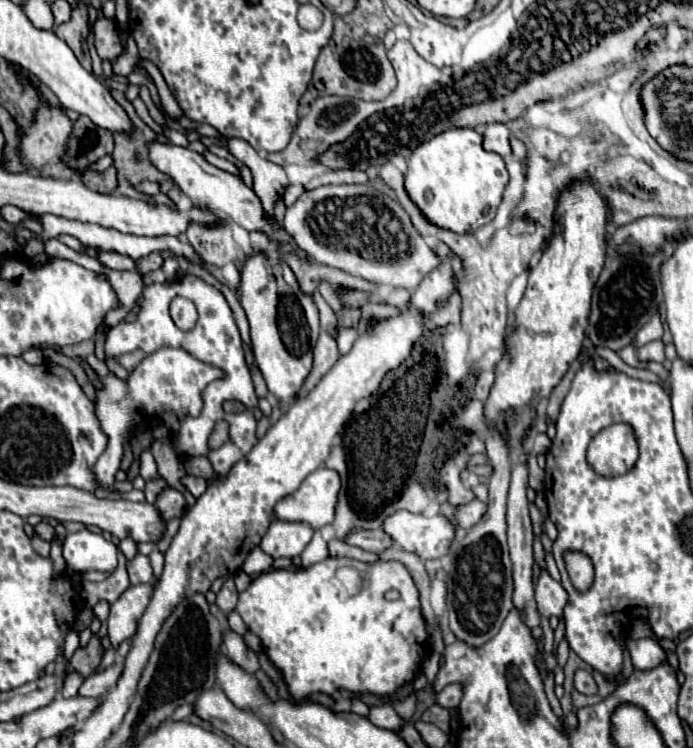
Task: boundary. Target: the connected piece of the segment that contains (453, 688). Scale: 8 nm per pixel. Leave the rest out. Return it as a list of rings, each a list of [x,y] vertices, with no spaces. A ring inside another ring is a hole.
[[[450,683],[438,693],[436,703],[440,703],[442,707],[450,707],[452,709],[452,707],[458,707],[460,699],[462,699],[462,685],[460,683]]]

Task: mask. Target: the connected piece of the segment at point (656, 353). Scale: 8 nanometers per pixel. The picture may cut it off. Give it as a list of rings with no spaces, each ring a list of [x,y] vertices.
[[[656,339],[656,341],[650,341],[650,343],[642,345],[642,347],[638,347],[636,357],[638,357],[638,361],[664,363],[664,343],[662,343],[662,339]]]

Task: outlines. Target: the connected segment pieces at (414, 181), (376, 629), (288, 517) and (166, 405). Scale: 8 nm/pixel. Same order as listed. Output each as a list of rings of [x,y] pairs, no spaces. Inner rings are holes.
[[[468,127],[448,129],[438,133],[434,139],[418,145],[408,159],[406,171],[406,191],[420,211],[438,227],[450,229],[454,233],[472,233],[482,225],[490,223],[496,215],[498,205],[502,203],[504,189],[508,185],[508,171],[504,159],[498,153],[488,153],[482,147],[482,135]]]
[[[328,557],[308,569],[270,569],[260,573],[250,587],[240,593],[236,611],[242,615],[246,627],[262,639],[266,655],[284,673],[292,699],[306,699],[316,691],[332,695],[336,689],[354,693],[368,691],[386,697],[410,681],[430,655],[430,635],[422,619],[418,589],[406,567],[398,561],[362,563],[348,557]],[[344,565],[356,567],[368,575],[368,587],[354,597],[350,597],[334,577],[336,569]],[[390,589],[400,591],[400,599],[388,601],[384,595]]]
[[[320,467],[314,473],[310,473],[294,493],[286,495],[284,499],[280,499],[274,505],[274,519],[306,523],[312,529],[320,529],[334,521],[334,503],[336,501],[338,501],[338,473],[332,469]]]
[[[164,347],[156,353],[148,355],[136,369],[130,373],[128,381],[118,379],[116,375],[108,375],[102,379],[102,389],[96,391],[96,415],[102,423],[102,429],[108,435],[108,447],[100,455],[100,459],[94,463],[92,473],[98,487],[112,487],[116,471],[120,469],[122,461],[122,449],[124,441],[130,439],[130,429],[134,425],[148,425],[150,421],[158,421],[158,415],[164,415],[166,411],[174,411],[180,419],[184,415],[198,415],[202,409],[202,391],[204,387],[222,377],[222,371],[216,367],[210,367],[192,355],[188,355],[182,349]]]

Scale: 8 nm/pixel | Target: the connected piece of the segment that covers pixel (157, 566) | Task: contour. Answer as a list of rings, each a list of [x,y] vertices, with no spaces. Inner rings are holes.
[[[154,551],[154,553],[150,553],[150,561],[152,561],[152,569],[154,569],[154,583],[156,583],[164,569],[164,555],[160,551]]]

